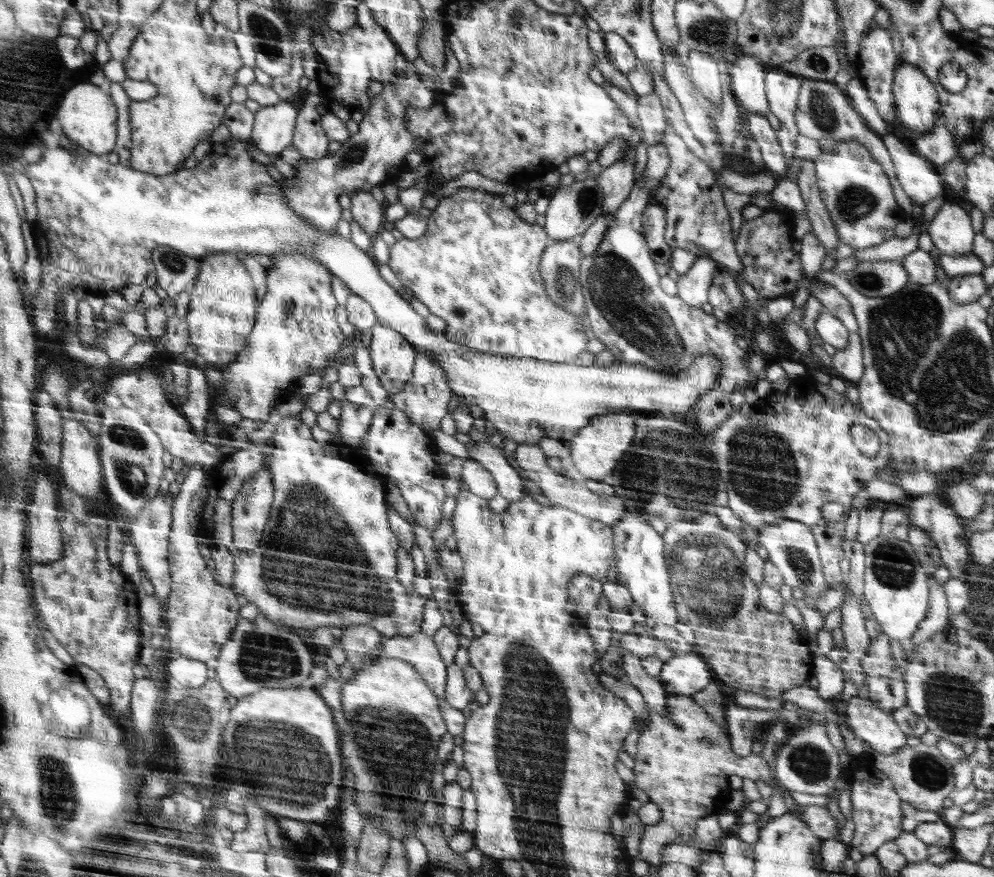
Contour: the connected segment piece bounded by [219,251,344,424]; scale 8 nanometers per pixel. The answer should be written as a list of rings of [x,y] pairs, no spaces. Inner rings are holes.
[[[298,251],[278,253],[271,258],[274,266],[267,268],[265,272],[267,292],[259,306],[256,326],[248,337],[247,346],[233,361],[220,367],[227,381],[226,393],[219,395],[220,400],[231,399],[232,406],[243,418],[250,418],[262,424],[270,420],[270,410],[273,406],[290,398],[300,378],[307,374],[323,376],[331,356],[344,342],[342,330],[338,328],[334,318],[336,300],[330,288],[327,267],[316,257]]]

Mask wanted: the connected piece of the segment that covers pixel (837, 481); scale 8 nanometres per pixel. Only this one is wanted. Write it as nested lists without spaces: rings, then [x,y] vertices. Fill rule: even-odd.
[[[805,373],[804,375],[792,378],[791,388],[786,392],[766,395],[763,401],[756,404],[753,408],[749,408],[746,413],[743,409],[734,408],[732,412],[728,413],[727,419],[724,419],[723,422],[714,429],[713,443],[714,450],[711,451],[711,453],[712,457],[716,461],[716,465],[718,466],[720,478],[722,478],[722,480],[730,480],[730,482],[724,482],[726,494],[728,494],[728,507],[736,512],[742,522],[749,524],[752,528],[756,528],[756,530],[760,530],[766,525],[771,525],[773,522],[780,522],[781,520],[794,520],[809,526],[815,535],[816,541],[820,545],[820,559],[823,564],[823,573],[826,575],[827,586],[829,589],[836,589],[836,587],[840,586],[840,584],[842,584],[842,580],[844,580],[844,574],[840,572],[838,562],[842,560],[842,538],[844,538],[844,530],[826,530],[826,521],[822,516],[822,507],[829,502],[840,503],[844,506],[844,520],[846,520],[850,511],[853,510],[852,500],[855,500],[854,494],[859,494],[865,488],[864,484],[866,484],[868,480],[874,479],[874,472],[876,472],[878,468],[884,468],[894,464],[891,458],[892,447],[890,446],[889,434],[883,429],[880,422],[866,414],[866,411],[860,407],[859,403],[853,405],[845,393],[838,393],[832,389],[830,385],[824,385],[812,378],[809,373]],[[856,423],[867,426],[874,430],[878,435],[880,449],[874,458],[869,458],[861,453],[858,447],[856,447],[852,442],[850,426]]]

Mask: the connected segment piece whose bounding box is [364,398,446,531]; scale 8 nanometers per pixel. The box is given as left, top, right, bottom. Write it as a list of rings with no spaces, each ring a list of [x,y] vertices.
[[[389,398],[379,407],[374,407],[364,443],[370,465],[400,490],[417,524],[434,531],[442,520],[442,505],[446,500],[442,486],[445,471],[434,461],[434,454],[440,449],[429,432],[416,426]]]

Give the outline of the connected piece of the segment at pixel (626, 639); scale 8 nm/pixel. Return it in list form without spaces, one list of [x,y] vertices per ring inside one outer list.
[[[622,633],[619,637],[619,646],[629,650],[632,654],[642,658],[656,657],[667,661],[675,653],[671,648],[663,644],[662,640],[653,637],[651,634]]]

